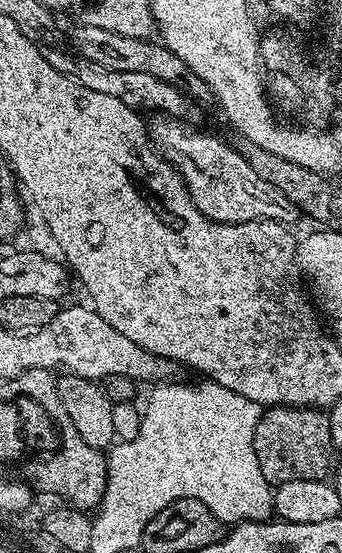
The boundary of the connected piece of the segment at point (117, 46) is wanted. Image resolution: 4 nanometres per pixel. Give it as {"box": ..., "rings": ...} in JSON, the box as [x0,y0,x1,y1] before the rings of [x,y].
{"box":[68,22,214,102],"rings":[[[79,22],[71,32],[69,30],[68,44],[85,63],[108,66],[110,72],[128,70],[140,74],[152,74],[154,78],[160,78],[164,82],[176,86],[196,102],[214,100],[214,92],[208,86],[208,82],[204,82],[204,78],[200,78],[200,74],[192,74],[192,70],[188,70],[188,66],[184,66],[184,62],[180,62],[180,58],[176,58],[176,54],[172,54],[172,50],[168,50],[166,45],[161,42],[155,42],[153,39],[128,38],[124,34],[116,34],[112,30],[104,30],[100,26]]]}

